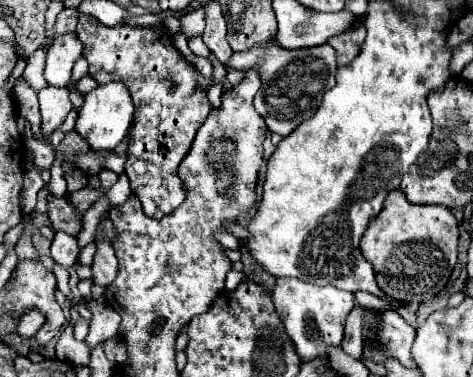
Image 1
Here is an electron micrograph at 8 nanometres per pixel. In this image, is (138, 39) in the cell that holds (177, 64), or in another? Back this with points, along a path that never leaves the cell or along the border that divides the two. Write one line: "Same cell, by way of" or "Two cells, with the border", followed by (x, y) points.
Same cell, by way of (175, 69), (171, 61)

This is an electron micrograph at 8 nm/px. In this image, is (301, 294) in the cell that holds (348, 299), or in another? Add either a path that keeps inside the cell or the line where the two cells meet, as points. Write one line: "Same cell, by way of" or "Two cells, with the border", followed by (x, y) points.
Same cell, by way of (340, 295)

